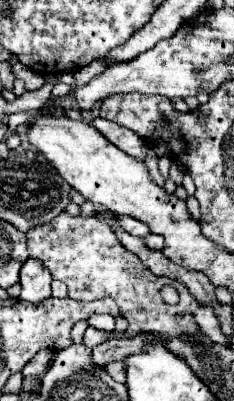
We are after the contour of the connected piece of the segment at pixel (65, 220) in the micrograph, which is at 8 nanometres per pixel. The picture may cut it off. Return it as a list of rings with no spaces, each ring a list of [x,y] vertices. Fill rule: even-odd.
[[[62,212],[48,224],[40,224],[26,234],[28,238],[28,254],[30,258],[40,260],[50,272],[52,278],[64,282],[68,286],[68,296],[72,300],[98,300],[110,296],[116,300],[120,310],[124,312],[124,318],[128,320],[126,334],[138,334],[138,332],[152,332],[160,334],[162,338],[176,336],[176,332],[188,332],[190,328],[198,328],[190,310],[198,308],[198,302],[190,292],[176,280],[170,278],[158,278],[150,274],[140,258],[132,252],[128,252],[116,234],[98,218],[86,218],[86,216],[70,216]],[[170,284],[178,290],[180,300],[176,306],[168,306],[160,290]]]

